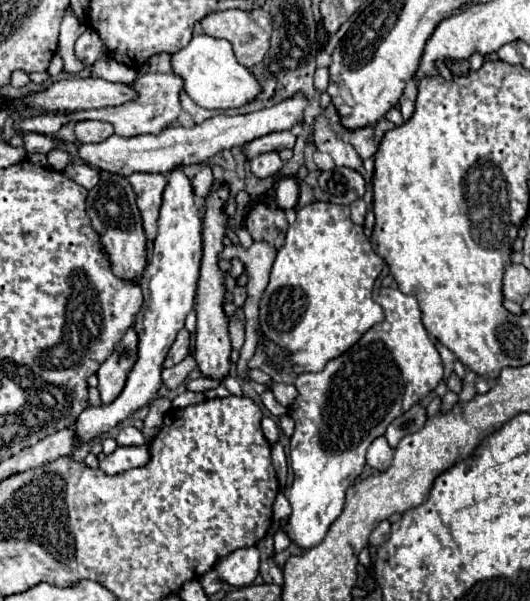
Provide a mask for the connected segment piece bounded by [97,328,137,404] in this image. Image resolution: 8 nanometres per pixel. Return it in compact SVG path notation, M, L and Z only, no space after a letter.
M129 328L123 340L115 346L113 354L97 370L97 380L99 380L97 390L101 394L103 404L115 400L115 396L119 396L119 392L123 390L127 372L131 370L131 364L135 364L135 352L137 352L137 336L135 330Z

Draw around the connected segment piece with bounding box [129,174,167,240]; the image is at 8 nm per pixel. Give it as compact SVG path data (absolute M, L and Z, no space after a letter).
M131 174L129 182L137 194L137 206L141 210L145 236L147 240L155 240L161 196L163 196L163 188L167 186L167 176L165 174Z

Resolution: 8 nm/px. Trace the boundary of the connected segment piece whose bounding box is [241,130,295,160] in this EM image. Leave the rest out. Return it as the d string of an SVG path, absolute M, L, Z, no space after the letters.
M283 130L283 132L271 132L271 134L265 134L261 138L255 138L247 144L241 146L241 152L247 160L255 158L257 154L263 154L263 152L279 152L283 148L293 148L295 146L295 134L289 132L289 130Z

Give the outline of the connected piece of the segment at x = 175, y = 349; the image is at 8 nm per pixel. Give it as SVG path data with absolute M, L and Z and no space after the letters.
M185 328L177 334L177 340L173 342L173 346L171 346L171 350L169 350L167 358L165 358L165 368L171 368L171 366L179 364L187 356L187 350L189 350L189 344L191 344L189 338L191 336L189 336L189 332Z

